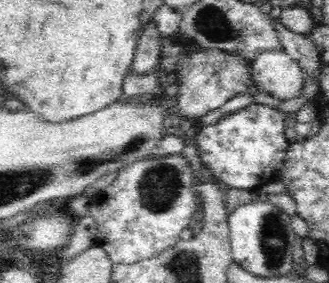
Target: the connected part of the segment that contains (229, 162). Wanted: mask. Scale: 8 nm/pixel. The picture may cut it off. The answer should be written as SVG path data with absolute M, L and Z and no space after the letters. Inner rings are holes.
M252 103L238 112L224 114L216 124L203 125L196 138L201 152L201 162L208 166L208 170L221 186L257 190L261 185L270 183L275 178L278 164L285 160L290 145L284 133L288 115L278 108Z

